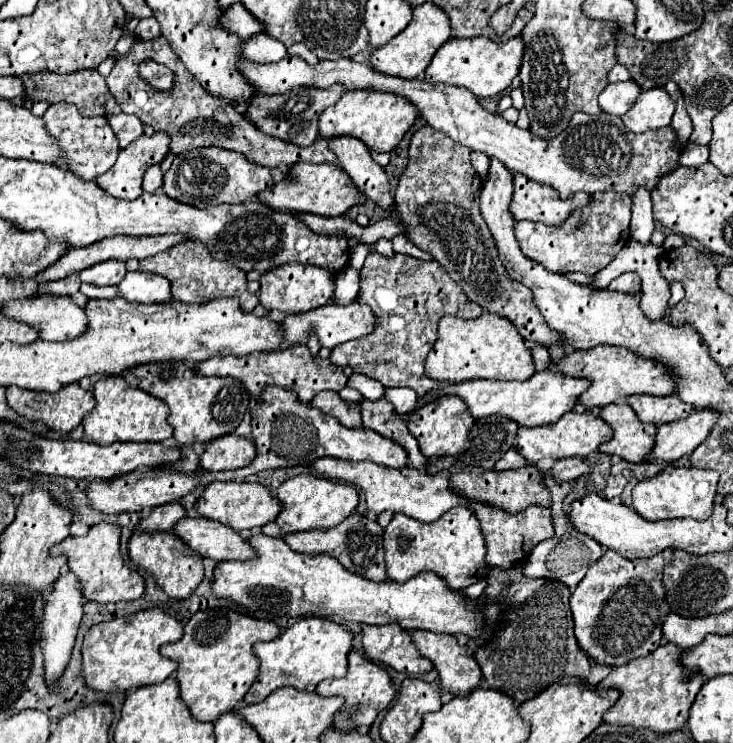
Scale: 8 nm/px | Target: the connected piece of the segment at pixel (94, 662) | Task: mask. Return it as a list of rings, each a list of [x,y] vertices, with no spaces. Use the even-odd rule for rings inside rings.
[[[163,608],[141,610],[135,614],[123,616],[119,620],[93,626],[83,640],[83,676],[87,686],[93,690],[103,690],[103,692],[127,692],[129,688],[141,688],[147,684],[163,682],[177,670],[177,662],[161,656],[159,648],[161,644],[177,642],[181,636],[183,636],[183,624],[173,614],[167,614]]]

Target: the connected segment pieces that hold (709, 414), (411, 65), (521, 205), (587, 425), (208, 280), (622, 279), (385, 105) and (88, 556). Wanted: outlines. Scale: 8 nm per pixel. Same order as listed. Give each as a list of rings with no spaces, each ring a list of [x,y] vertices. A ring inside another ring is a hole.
[[[693,410],[687,418],[663,424],[657,428],[657,442],[653,450],[655,460],[675,462],[691,454],[711,432],[717,422],[717,410]]]
[[[433,2],[413,6],[413,20],[409,22],[409,26],[403,32],[399,32],[391,42],[375,50],[375,54],[371,56],[371,66],[389,76],[419,78],[429,66],[437,48],[443,46],[449,36],[451,36],[449,16],[439,6],[435,6]]]
[[[513,174],[511,214],[515,220],[533,220],[543,224],[561,224],[575,210],[589,202],[589,194],[577,192],[575,196],[561,198],[551,186],[535,184],[527,176]]]
[[[567,412],[563,414],[555,424],[549,424],[549,426],[535,426],[535,428],[519,428],[517,432],[517,444],[515,448],[525,456],[525,460],[529,464],[537,464],[539,460],[543,458],[573,458],[573,456],[579,456],[579,458],[585,458],[589,456],[591,452],[595,452],[603,442],[609,442],[613,438],[611,434],[611,426],[593,416],[591,412]]]
[[[189,240],[183,244],[173,246],[167,252],[155,254],[151,258],[145,258],[139,262],[141,272],[151,272],[167,278],[171,282],[171,296],[179,302],[209,302],[223,296],[237,296],[241,302],[243,312],[253,312],[253,308],[259,304],[257,294],[251,294],[247,290],[247,278],[245,272],[235,268],[233,264],[215,260],[207,246],[203,246],[199,240]]]
[[[633,272],[621,274],[621,276],[617,276],[615,280],[611,280],[611,284],[609,284],[609,290],[631,292],[631,294],[639,294],[639,288],[641,288],[641,280],[639,280],[639,276],[633,274]]]
[[[347,90],[337,104],[327,108],[319,118],[319,136],[355,136],[363,140],[371,150],[391,152],[397,148],[405,132],[415,124],[419,110],[401,94],[389,94],[379,90]]]
[[[99,522],[85,536],[73,538],[69,536],[63,544],[57,544],[51,554],[65,554],[69,558],[69,570],[81,580],[83,594],[87,600],[95,602],[121,602],[121,600],[137,600],[145,592],[145,578],[123,562],[119,552],[121,526]]]

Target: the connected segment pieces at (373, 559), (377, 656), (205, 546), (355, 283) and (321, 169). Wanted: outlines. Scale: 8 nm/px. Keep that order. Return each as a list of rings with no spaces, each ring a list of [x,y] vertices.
[[[351,512],[341,524],[327,528],[327,530],[305,530],[305,532],[289,532],[283,536],[283,540],[295,550],[305,554],[329,554],[337,558],[349,572],[355,572],[359,576],[365,576],[375,582],[387,580],[385,574],[385,562],[383,562],[383,530],[373,520],[359,512]]]
[[[399,624],[363,626],[363,648],[373,662],[391,666],[409,676],[433,670],[431,660],[417,652],[411,634],[399,628]]]
[[[185,518],[173,532],[203,558],[211,558],[215,562],[249,560],[255,556],[255,548],[247,544],[247,538],[217,520]]]
[[[351,264],[347,268],[343,268],[343,272],[339,272],[339,276],[335,278],[335,296],[333,296],[333,304],[345,306],[351,304],[357,298],[359,292],[359,270],[355,270]]]
[[[297,162],[291,174],[293,176],[285,176],[279,184],[269,188],[267,192],[261,192],[259,200],[281,212],[295,210],[295,212],[311,212],[319,216],[343,216],[351,208],[367,202],[367,198],[353,186],[347,172],[335,164]]]

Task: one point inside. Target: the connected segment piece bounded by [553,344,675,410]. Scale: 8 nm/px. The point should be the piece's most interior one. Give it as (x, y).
(615, 373)

